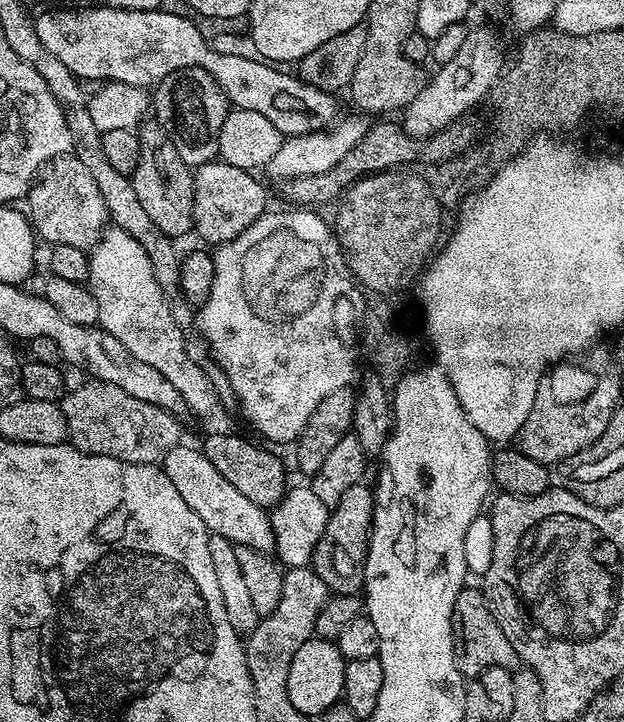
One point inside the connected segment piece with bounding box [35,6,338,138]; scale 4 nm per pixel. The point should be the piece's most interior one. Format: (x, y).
(137, 47)

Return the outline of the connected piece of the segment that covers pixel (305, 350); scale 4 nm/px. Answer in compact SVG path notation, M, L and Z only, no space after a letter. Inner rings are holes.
M269 210L252 223L238 238L219 245L212 252L214 258L214 290L210 290L210 298L198 308L198 332L208 343L209 349L216 361L222 366L226 378L230 378L230 386L234 386L234 394L240 403L239 411L244 412L249 422L268 440L276 444L295 441L300 435L302 426L318 410L318 402L326 398L326 394L334 394L334 390L342 390L353 383L352 352L346 341L340 337L336 329L336 303L348 292L349 277L346 275L346 265L333 229L326 221L312 210L288 210L292 212L275 212Z

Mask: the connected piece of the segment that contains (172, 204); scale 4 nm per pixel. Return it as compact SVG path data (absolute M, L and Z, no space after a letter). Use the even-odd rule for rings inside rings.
M155 122L148 123L138 132L138 166L133 170L130 179L134 186L134 194L138 194L138 202L142 202L147 216L154 221L154 226L158 226L162 234L177 238L176 236L184 236L193 231L194 172L190 165L182 162L182 154L174 150L174 142L170 142L166 130Z

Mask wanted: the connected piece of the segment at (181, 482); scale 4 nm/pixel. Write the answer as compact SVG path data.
M187 442L175 444L164 456L162 467L166 478L170 478L178 494L182 494L186 506L190 506L190 510L202 518L211 535L226 538L234 545L250 546L259 552L271 553L275 549L271 515L250 502L250 498L239 492L227 478L222 478L214 462L210 462L199 447L191 448Z

